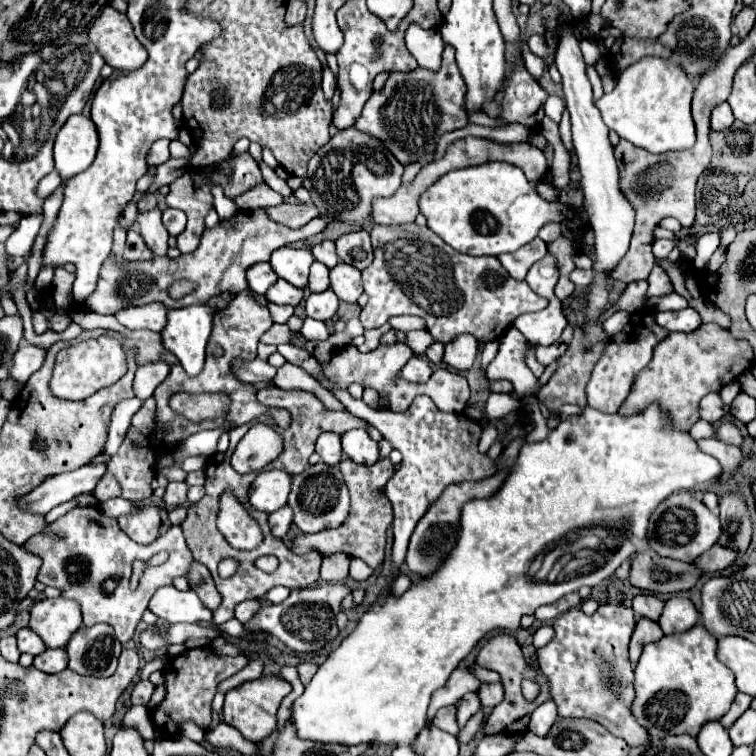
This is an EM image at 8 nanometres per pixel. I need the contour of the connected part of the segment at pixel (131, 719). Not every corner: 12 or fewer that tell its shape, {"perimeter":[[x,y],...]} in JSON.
{"perimeter":[[132,705],[123,726],[141,730],[143,740],[157,736],[149,710]]}

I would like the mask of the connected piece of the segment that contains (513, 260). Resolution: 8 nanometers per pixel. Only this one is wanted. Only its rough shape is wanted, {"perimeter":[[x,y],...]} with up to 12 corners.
{"perimeter":[[541,238],[497,256],[511,278],[523,280],[547,254]]}

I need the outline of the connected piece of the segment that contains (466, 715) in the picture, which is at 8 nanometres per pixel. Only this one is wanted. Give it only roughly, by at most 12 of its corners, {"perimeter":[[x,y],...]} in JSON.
{"perimeter":[[465,694],[457,702],[459,728],[481,710],[475,694]]}

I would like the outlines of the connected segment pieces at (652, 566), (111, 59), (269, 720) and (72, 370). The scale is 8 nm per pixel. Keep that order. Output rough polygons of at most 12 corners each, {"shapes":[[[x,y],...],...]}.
{"shapes":[[[647,548],[631,560],[629,582],[675,594],[693,588],[697,566]],[[105,6],[89,40],[117,70],[137,70],[147,50],[131,22]],[[279,676],[225,694],[223,720],[259,744],[277,728],[291,692]],[[89,338],[57,354],[49,388],[85,400],[127,372],[125,346]]]}

